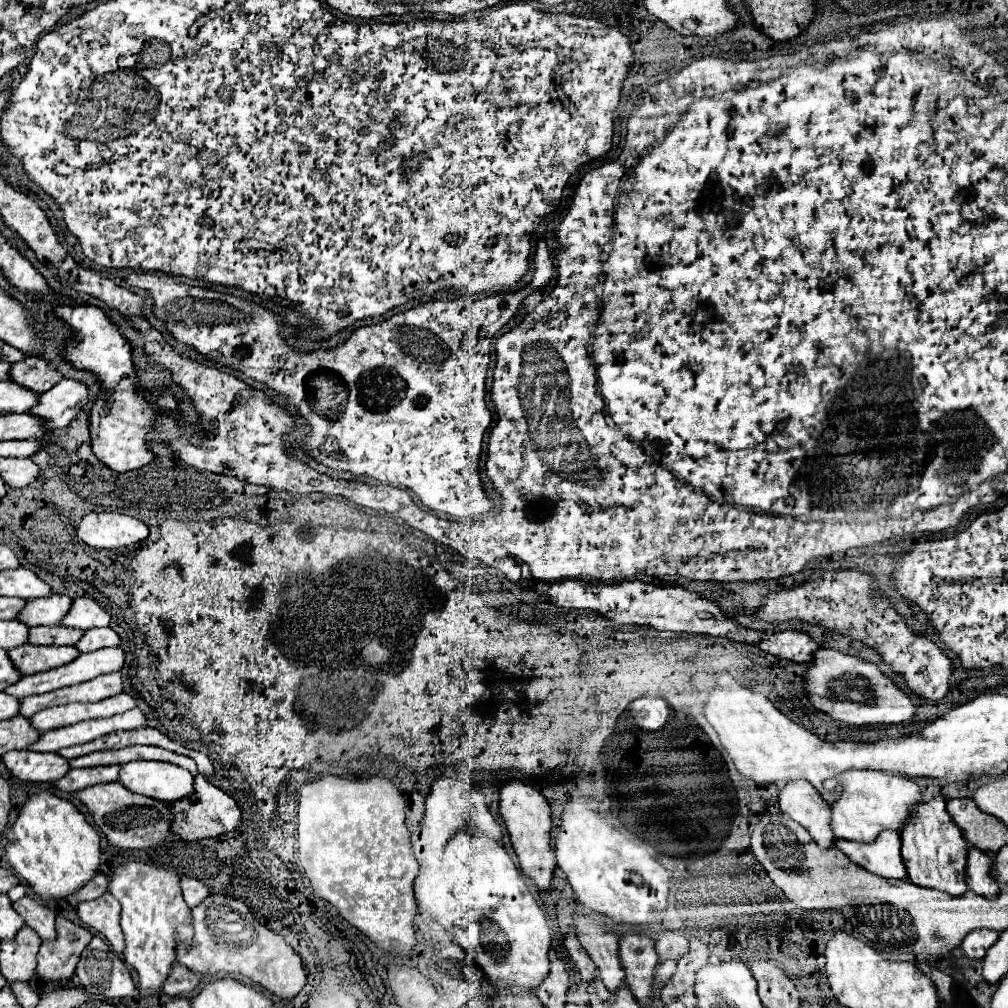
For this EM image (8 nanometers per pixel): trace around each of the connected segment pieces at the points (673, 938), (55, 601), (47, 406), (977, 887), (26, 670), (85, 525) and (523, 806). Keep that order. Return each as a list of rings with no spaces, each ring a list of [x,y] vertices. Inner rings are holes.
[[[659,932],[655,940],[655,950],[661,960],[667,960],[667,956],[679,960],[683,954],[689,952],[689,940],[683,932]]]
[[[51,594],[45,598],[27,600],[23,612],[19,612],[17,620],[23,620],[27,626],[55,626],[71,608],[71,598],[61,594]]]
[[[61,380],[49,392],[41,394],[31,416],[43,418],[49,432],[65,428],[87,402],[87,386],[77,380]]]
[[[969,846],[967,874],[965,874],[967,888],[979,896],[997,896],[997,892],[1001,892],[1001,888],[991,878],[989,870],[991,870],[991,858],[985,852]]]
[[[31,644],[13,648],[7,654],[11,656],[11,662],[15,664],[15,668],[19,668],[23,676],[65,666],[67,662],[79,656],[77,648],[73,646],[31,646]]]
[[[91,512],[77,528],[77,538],[97,550],[125,548],[145,540],[147,534],[149,530],[141,520],[115,512]]]
[[[509,780],[501,790],[499,812],[507,826],[507,832],[511,836],[511,844],[519,858],[519,866],[521,866],[523,874],[529,876],[541,892],[551,890],[551,878],[553,878],[553,870],[557,868],[557,862],[555,862],[555,852],[551,848],[553,820],[551,820],[549,802],[541,796],[541,792],[537,788],[525,784],[521,780]]]

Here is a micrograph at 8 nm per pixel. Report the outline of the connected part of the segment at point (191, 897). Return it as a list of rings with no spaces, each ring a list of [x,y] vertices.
[[[183,878],[181,888],[183,888],[183,898],[189,908],[199,906],[209,896],[209,890],[195,878]]]

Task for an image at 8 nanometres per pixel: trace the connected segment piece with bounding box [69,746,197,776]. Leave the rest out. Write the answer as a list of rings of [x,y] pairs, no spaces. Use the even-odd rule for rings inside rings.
[[[127,746],[121,750],[103,750],[103,752],[93,752],[87,756],[79,756],[69,760],[71,768],[91,768],[91,766],[109,766],[109,764],[127,764],[133,760],[165,760],[175,766],[181,766],[189,770],[193,776],[197,774],[197,766],[191,758],[169,752],[165,748],[157,746]]]

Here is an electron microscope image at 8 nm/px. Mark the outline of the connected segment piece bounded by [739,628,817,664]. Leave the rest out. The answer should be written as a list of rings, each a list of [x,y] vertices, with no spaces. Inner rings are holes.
[[[739,628],[739,632],[747,644],[757,644],[757,648],[767,652],[767,654],[773,654],[773,656],[779,656],[785,660],[793,660],[799,664],[811,662],[813,652],[817,650],[815,640],[811,640],[807,634],[795,632],[795,630],[765,634],[765,632]]]

